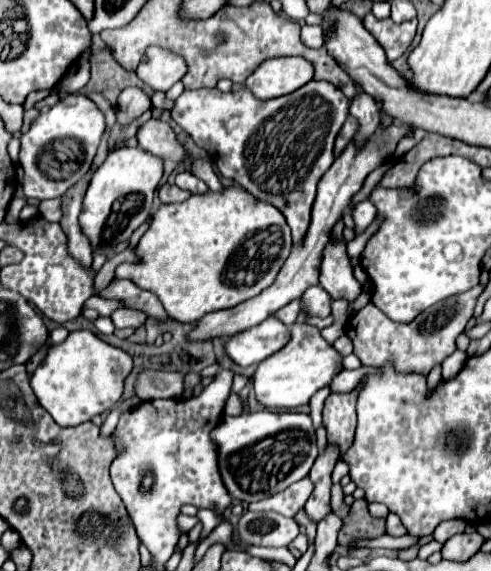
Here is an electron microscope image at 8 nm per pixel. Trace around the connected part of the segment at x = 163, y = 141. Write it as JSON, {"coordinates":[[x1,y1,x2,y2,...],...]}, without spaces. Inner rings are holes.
{"coordinates":[[149,119,147,123,143,123,137,129,137,141,139,141,139,147,143,147,145,151,151,151,153,155,157,155,161,159,187,161,187,163,191,161,191,159,187,159,185,149,177,141,173,129,165,121]]}

